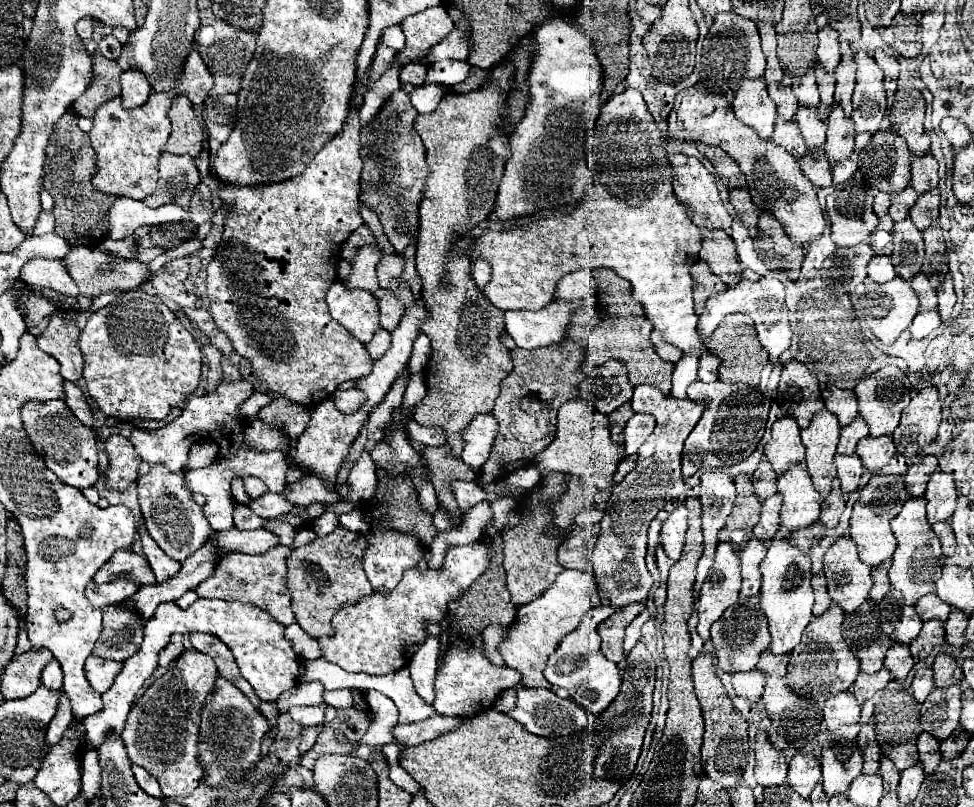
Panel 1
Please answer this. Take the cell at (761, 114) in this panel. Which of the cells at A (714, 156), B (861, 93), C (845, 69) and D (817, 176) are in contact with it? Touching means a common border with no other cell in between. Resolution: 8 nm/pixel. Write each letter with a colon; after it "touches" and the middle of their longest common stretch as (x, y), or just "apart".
A: apart
B: apart
C: apart
D: apart

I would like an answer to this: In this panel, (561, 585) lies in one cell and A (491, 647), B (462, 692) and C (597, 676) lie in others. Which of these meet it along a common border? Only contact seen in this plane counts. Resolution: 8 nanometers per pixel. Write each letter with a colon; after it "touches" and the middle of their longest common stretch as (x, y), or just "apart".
A: touches (499, 648)
B: touches (516, 670)
C: touches (562, 639)

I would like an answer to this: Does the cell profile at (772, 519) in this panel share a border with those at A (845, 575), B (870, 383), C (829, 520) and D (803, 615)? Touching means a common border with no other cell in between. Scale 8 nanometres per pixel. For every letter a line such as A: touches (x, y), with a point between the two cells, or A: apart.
A: apart
B: apart
C: apart
D: touches (774, 535)

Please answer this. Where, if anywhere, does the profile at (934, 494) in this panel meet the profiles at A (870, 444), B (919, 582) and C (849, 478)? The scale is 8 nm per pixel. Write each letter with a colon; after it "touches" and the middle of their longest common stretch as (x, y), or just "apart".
A: apart
B: touches (926, 511)
C: apart

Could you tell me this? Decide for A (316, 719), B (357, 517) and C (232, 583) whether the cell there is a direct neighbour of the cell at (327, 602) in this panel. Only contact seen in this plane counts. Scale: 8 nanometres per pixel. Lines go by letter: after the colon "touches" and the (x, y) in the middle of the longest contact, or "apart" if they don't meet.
A: apart
B: touches (349, 529)
C: touches (287, 586)

